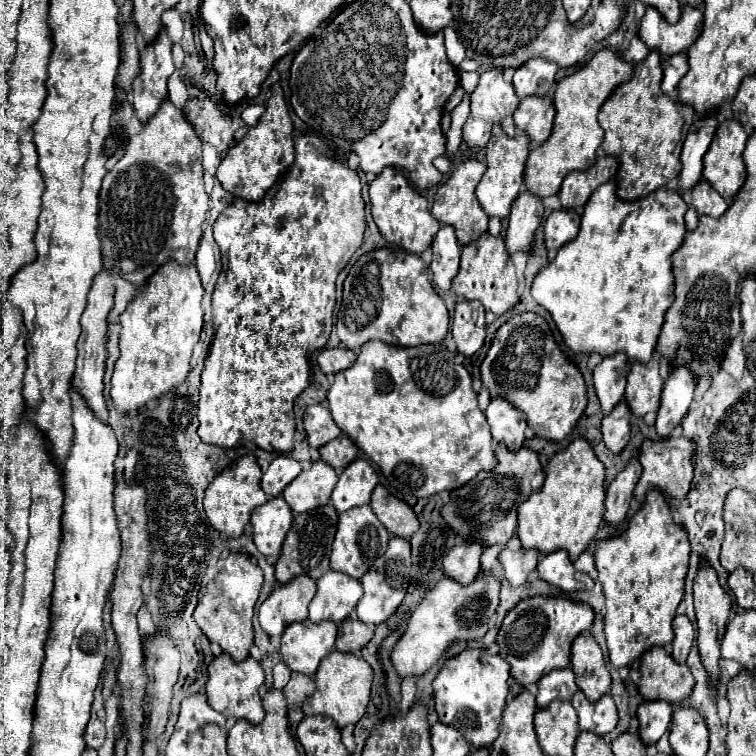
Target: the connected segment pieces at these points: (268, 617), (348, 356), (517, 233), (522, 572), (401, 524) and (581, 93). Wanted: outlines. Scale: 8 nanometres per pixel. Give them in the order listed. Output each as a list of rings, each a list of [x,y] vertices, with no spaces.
[[[299,575],[295,579],[291,579],[291,583],[285,585],[277,585],[271,595],[263,601],[263,605],[259,607],[259,625],[267,635],[283,635],[285,627],[293,621],[303,621],[307,619],[307,607],[311,603],[311,599],[315,597],[315,581],[307,575]]]
[[[335,347],[335,349],[323,349],[317,357],[317,363],[325,375],[333,375],[337,371],[349,369],[357,359],[355,351],[349,351],[345,347]]]
[[[523,189],[517,199],[513,201],[511,215],[509,215],[509,227],[505,235],[505,245],[509,253],[515,253],[519,249],[529,251],[533,243],[533,235],[543,219],[543,203],[539,197],[531,195],[527,189]]]
[[[503,549],[499,555],[499,563],[505,571],[505,577],[509,581],[511,587],[519,587],[527,581],[529,573],[537,567],[539,563],[539,553],[535,549],[519,549],[519,551],[511,551],[511,549]]]
[[[377,485],[373,491],[371,509],[377,515],[377,519],[387,527],[389,535],[409,539],[419,529],[415,511],[401,499],[393,497],[383,485]]]
[[[601,49],[585,67],[581,67],[577,73],[561,79],[557,83],[553,105],[555,105],[555,123],[551,137],[535,147],[525,163],[525,185],[531,193],[539,197],[555,195],[569,171],[585,171],[595,163],[595,151],[603,141],[603,127],[597,123],[597,115],[605,99],[611,95],[611,91],[621,85],[623,81],[631,79],[635,73],[635,65],[631,61],[625,61],[619,53],[611,49]]]

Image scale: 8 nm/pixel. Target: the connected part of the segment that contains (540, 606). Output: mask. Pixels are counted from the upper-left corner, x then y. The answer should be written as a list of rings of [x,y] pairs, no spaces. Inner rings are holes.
[[[527,597],[515,605],[499,629],[499,655],[511,665],[511,677],[521,687],[535,685],[543,675],[555,669],[567,669],[571,663],[571,643],[593,623],[593,609],[587,603],[575,603],[563,597]]]

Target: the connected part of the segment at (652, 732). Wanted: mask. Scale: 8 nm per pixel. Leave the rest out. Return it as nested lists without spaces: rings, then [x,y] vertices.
[[[645,701],[637,709],[639,717],[639,737],[645,745],[653,745],[661,739],[661,735],[669,729],[671,723],[671,703],[663,701]]]

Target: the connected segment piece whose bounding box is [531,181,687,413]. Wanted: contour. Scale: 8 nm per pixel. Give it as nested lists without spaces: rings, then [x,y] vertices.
[[[609,181],[587,201],[577,239],[563,245],[557,251],[557,257],[533,279],[531,295],[543,309],[551,313],[567,347],[573,353],[599,353],[601,357],[607,357],[593,369],[595,393],[603,413],[609,413],[623,399],[629,361],[647,363],[653,355],[657,337],[661,333],[663,315],[673,303],[671,255],[685,239],[685,211],[687,205],[677,191],[659,189],[643,199],[627,203],[617,199],[615,181]]]

